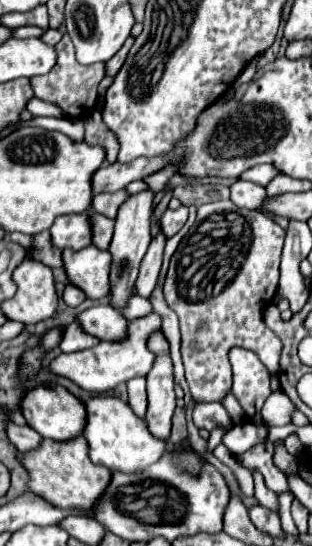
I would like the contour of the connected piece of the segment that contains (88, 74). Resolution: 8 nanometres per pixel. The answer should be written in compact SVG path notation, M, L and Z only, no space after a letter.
M67 34L55 46L55 50L57 50L57 56L59 56L55 68L49 74L45 74L45 76L33 76L31 78L31 86L35 90L35 98L51 102L51 104L57 104L59 108L63 108L63 112L67 116L83 120L85 116L91 114L91 110L97 104L97 86L99 86L99 82L105 76L105 64L91 64L91 66L79 64L75 60L75 50L73 50L71 38Z

